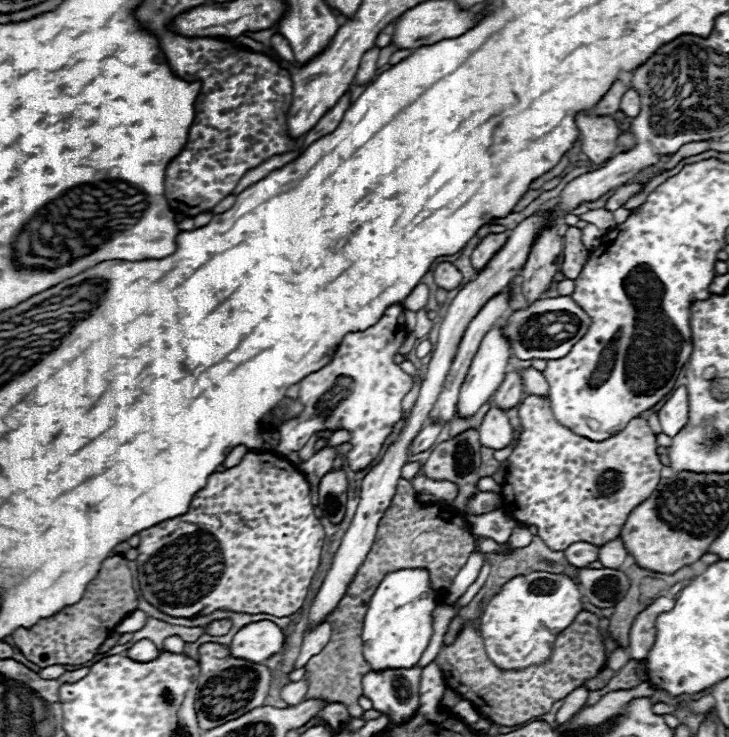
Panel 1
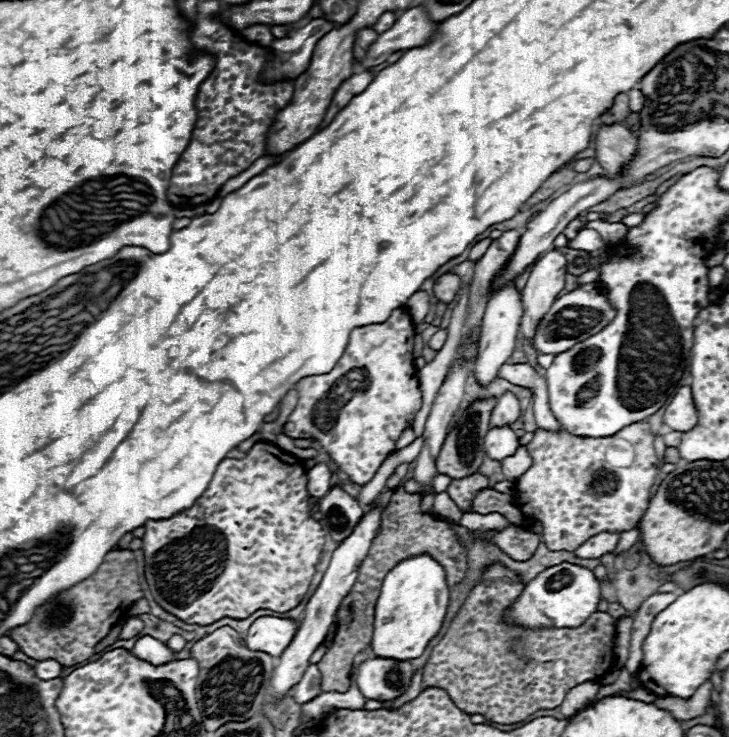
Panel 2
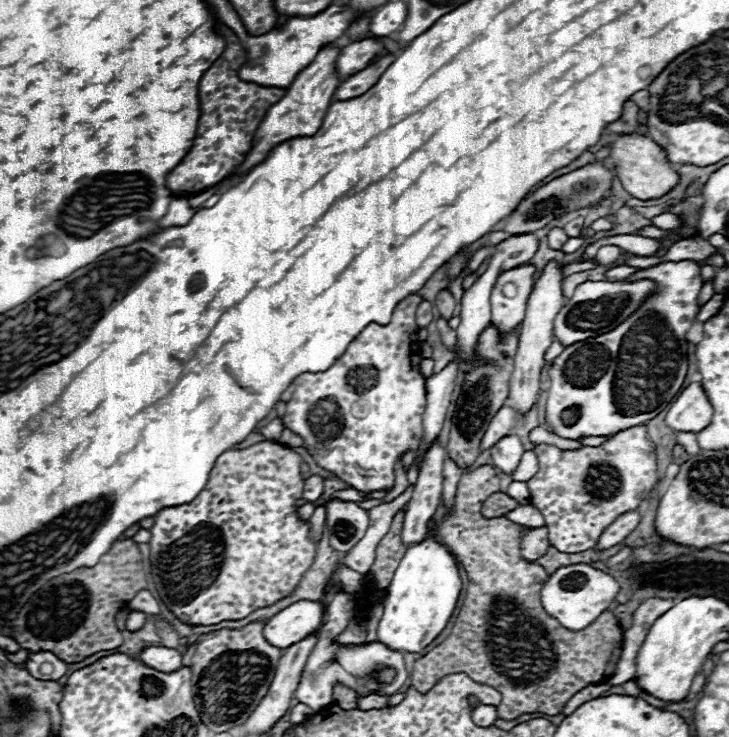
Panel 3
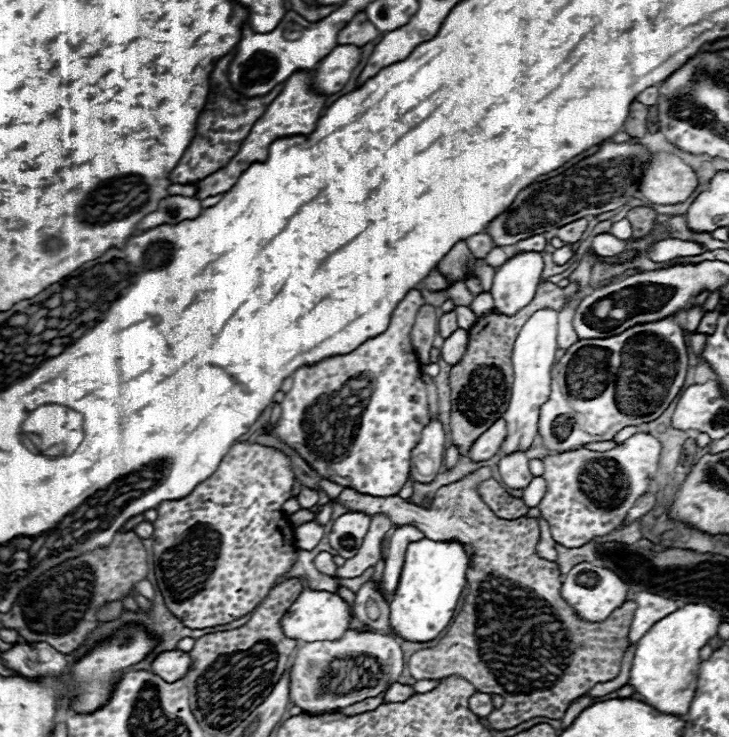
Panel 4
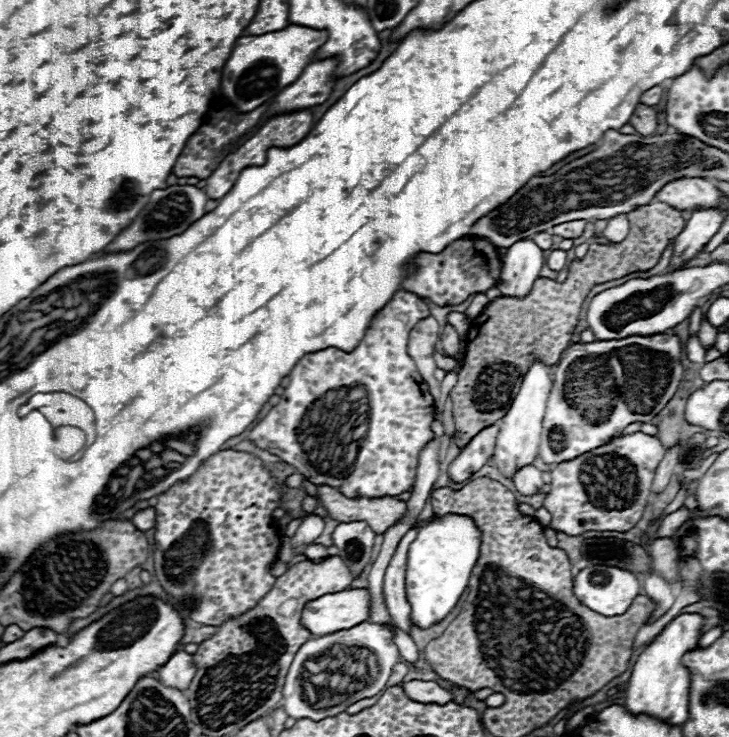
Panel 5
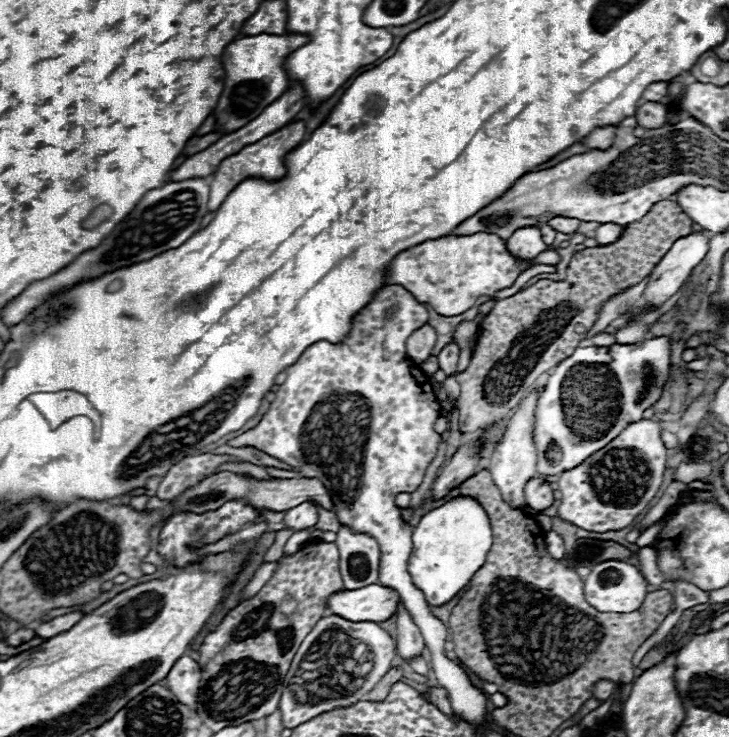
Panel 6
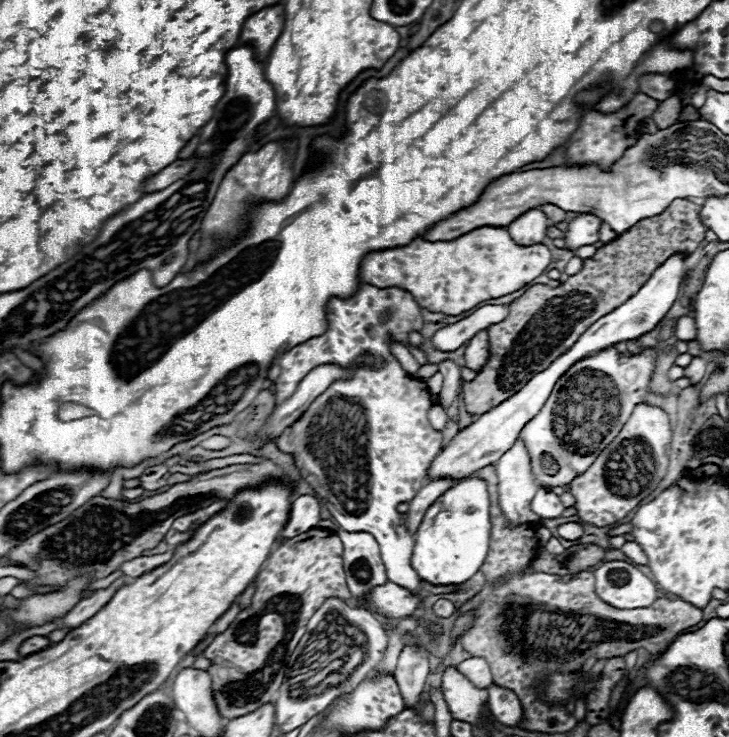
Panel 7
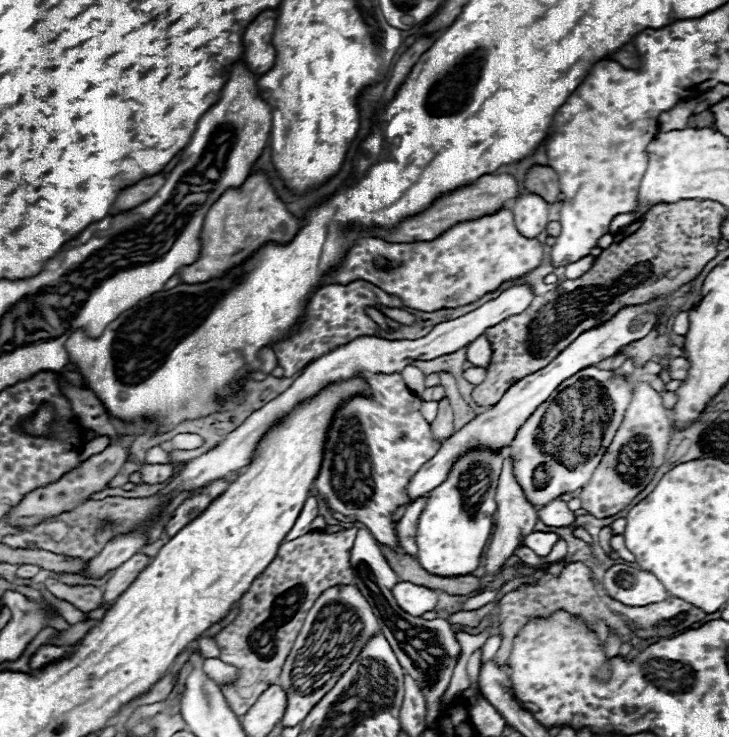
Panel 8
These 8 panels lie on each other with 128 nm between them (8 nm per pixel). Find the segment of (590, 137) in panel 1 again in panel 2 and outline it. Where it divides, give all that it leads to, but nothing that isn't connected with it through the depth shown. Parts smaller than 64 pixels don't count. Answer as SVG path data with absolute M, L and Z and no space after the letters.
M612 124L598 130L596 136L596 160L614 178L634 158L638 150L638 138L624 126Z

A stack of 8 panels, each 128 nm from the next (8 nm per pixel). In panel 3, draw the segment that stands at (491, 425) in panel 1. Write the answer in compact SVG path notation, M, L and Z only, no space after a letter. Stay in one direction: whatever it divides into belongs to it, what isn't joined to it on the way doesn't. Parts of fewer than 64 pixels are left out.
M512 434L512 436L502 438L498 444L494 444L490 448L490 454L492 454L494 466L500 468L504 474L512 476L514 470L518 468L518 464L520 464L520 458L524 454L524 448L522 448L520 438Z

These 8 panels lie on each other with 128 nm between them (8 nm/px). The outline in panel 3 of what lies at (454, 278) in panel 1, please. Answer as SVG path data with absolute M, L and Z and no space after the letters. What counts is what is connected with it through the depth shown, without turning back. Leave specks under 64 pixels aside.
M444 290L438 294L436 298L436 310L444 320L450 320L454 314L454 298L450 294L450 290Z

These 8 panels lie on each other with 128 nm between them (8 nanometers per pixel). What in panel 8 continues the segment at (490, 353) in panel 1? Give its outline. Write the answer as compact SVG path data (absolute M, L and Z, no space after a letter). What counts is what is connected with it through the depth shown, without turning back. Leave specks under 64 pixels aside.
M522 194L514 204L514 224L526 238L536 238L548 224L548 202L538 194Z

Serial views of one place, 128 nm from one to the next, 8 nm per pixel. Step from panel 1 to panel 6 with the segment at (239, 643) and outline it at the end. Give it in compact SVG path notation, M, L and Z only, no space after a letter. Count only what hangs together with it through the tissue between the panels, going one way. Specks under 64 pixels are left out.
M370 584L356 590L332 594L328 600L328 614L338 614L346 620L384 622L398 610L400 594L394 588Z

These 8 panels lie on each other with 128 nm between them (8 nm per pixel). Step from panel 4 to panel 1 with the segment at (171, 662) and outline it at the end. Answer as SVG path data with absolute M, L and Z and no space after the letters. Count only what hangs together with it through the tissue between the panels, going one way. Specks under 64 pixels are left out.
M142 638L142 640L138 640L132 648L126 650L126 656L132 658L132 660L154 660L156 656L160 656L160 652L162 652L162 650L158 650L152 640Z

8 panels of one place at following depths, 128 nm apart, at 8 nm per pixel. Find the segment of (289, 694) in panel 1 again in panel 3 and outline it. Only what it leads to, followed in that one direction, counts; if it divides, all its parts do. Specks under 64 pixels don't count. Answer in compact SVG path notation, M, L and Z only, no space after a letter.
M354 592L334 595L328 606L328 622L318 636L312 656L308 656L306 660L306 666L304 666L304 672L302 672L302 678L294 696L302 704L310 706L314 712L332 704L332 694L334 694L336 684L344 684L352 688L358 696L368 696L368 694L392 696L404 686L408 678L402 652L396 652L378 640L368 642L368 644L356 644L354 648L344 648L340 642L334 642L334 638L346 629L348 620L354 617L354 606Z

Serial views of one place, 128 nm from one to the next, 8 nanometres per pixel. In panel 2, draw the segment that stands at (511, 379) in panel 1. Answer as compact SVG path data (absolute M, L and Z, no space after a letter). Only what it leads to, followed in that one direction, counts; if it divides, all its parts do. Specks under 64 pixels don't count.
M506 392L498 398L494 410L492 410L492 418L490 418L490 428L496 426L510 426L512 422L516 422L520 418L520 404L516 400L514 394Z

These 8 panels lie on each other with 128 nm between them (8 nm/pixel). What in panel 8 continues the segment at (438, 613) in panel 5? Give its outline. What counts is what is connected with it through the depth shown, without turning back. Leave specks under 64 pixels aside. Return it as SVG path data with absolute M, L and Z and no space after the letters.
M468 454L458 458L448 478L428 494L426 506L420 512L418 528L416 528L416 544L418 544L416 560L426 572L436 574L436 576L466 576L466 574L472 574L480 566L480 558L492 534L492 514L498 508L498 504L492 502L490 486L494 486L494 492L496 492L498 476L502 472L500 470L502 460L504 460L502 454L486 458L488 466L492 466L494 470L488 468L490 484L484 488L482 496L462 496L462 490L460 490L462 476L468 474L472 466L476 466L476 456L468 456Z

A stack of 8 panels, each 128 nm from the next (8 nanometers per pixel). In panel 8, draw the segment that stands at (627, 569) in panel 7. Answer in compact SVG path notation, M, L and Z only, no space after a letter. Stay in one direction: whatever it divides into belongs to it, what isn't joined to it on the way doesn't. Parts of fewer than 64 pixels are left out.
M616 564L606 570L604 586L614 600L626 606L648 606L668 598L664 584L652 572L632 568L628 564Z

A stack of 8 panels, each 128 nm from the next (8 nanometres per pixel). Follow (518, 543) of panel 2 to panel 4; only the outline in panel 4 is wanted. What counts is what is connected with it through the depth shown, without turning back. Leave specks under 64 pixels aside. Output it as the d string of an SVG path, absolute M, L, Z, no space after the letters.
M538 518L538 524L540 524L540 542L538 542L538 554L546 560L556 560L556 542L552 540L552 534L550 534L550 528L548 528L548 522L544 518Z

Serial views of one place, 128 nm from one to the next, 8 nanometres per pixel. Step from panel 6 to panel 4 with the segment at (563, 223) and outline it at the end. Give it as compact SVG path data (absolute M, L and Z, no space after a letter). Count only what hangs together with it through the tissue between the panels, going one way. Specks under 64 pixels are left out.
M580 218L580 220L574 220L572 224L566 224L566 226L562 226L562 228L556 228L554 234L556 234L562 242L572 244L572 242L578 242L578 240L580 240L582 232L586 230L586 224L588 224L588 220L586 220L586 218Z

